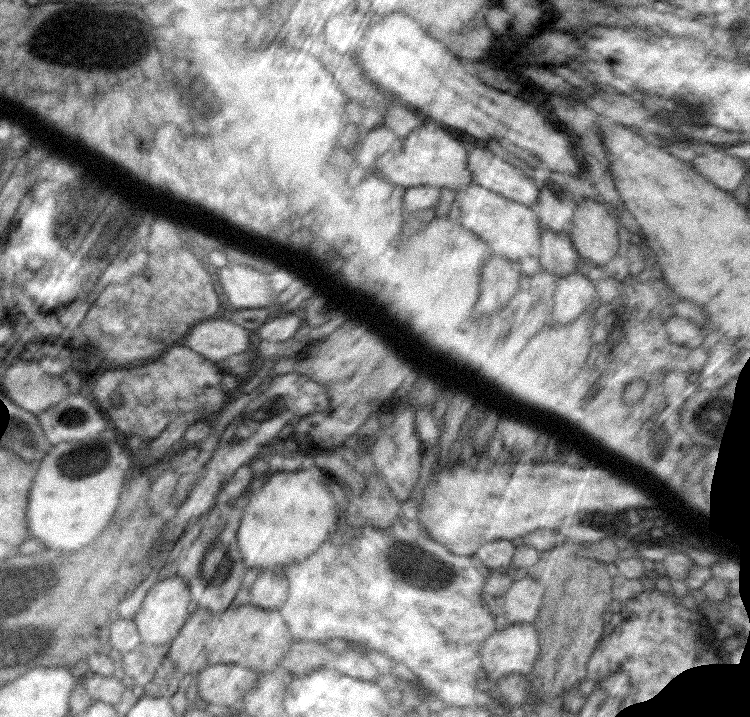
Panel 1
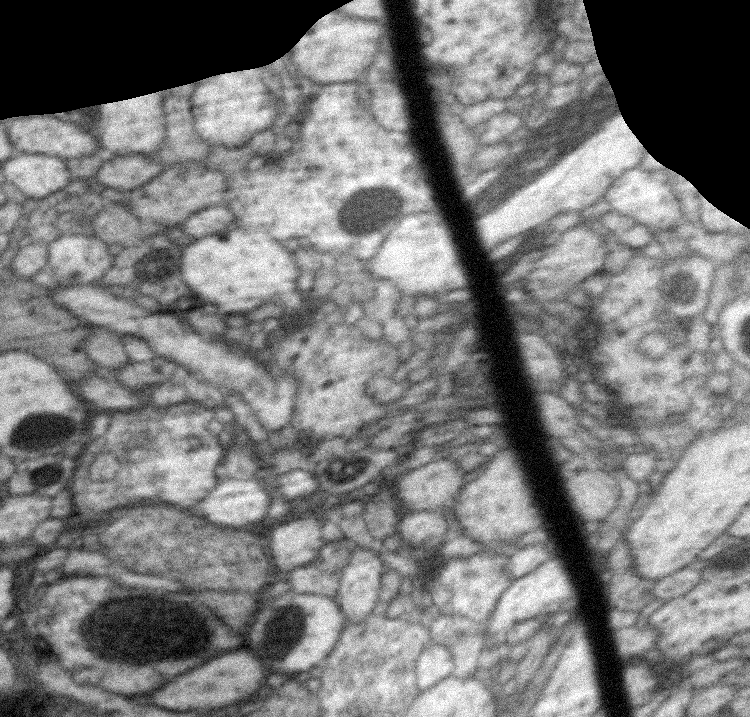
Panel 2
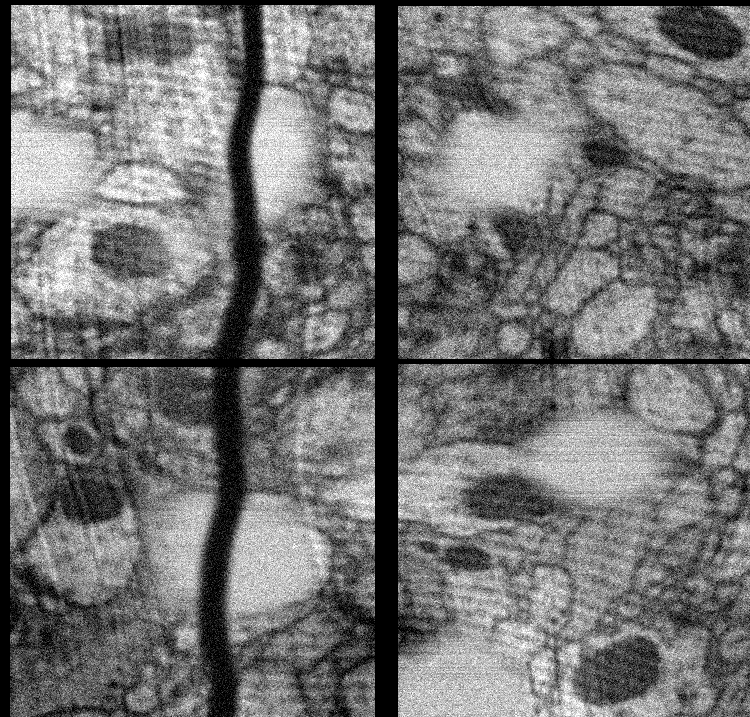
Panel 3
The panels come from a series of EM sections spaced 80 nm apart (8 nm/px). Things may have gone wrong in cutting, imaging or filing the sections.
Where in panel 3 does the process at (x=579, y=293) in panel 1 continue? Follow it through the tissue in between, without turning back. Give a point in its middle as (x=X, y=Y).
(x=599, y=230)

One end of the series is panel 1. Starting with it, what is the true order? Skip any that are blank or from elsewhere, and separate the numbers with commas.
1, 2, 3

